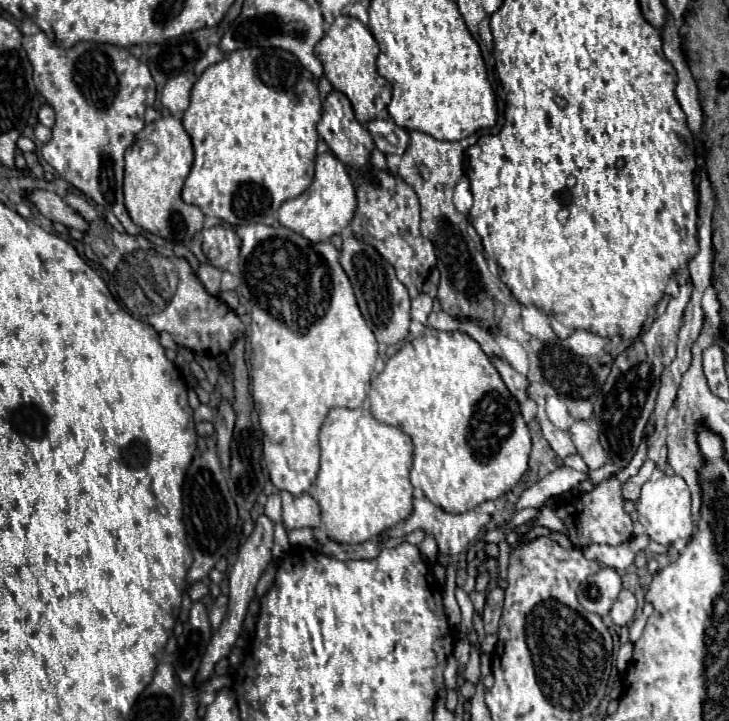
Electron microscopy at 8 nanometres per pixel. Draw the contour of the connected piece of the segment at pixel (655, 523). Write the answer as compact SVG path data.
M664 475L656 481L646 481L642 485L642 495L636 501L638 521L644 525L646 535L660 543L672 545L678 539L688 539L692 535L692 515L690 515L690 491L682 477Z

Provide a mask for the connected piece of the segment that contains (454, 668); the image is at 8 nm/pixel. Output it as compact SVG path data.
M450 657L450 659L448 659L448 665L446 665L446 671L444 671L444 683L446 683L446 689L456 689L456 691L458 691L456 677L458 677L458 663L456 663L454 657Z

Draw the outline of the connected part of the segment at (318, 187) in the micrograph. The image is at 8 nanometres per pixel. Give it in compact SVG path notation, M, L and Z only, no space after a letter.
M322 153L316 157L316 175L312 185L302 195L282 203L278 211L278 221L284 227L316 243L326 241L328 237L340 233L352 221L354 209L356 209L356 191L344 163L332 153Z

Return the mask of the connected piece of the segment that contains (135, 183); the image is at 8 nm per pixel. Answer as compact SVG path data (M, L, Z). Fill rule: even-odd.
M162 115L160 119L148 123L142 129L136 143L126 153L126 173L124 173L124 205L138 227L170 243L182 243L182 245L188 245L192 237L198 231L202 231L204 213L196 205L184 203L180 197L184 179L190 173L192 161L194 161L192 143L180 119L172 115ZM144 141L152 141L158 147L156 157L150 161L142 159L138 153Z

